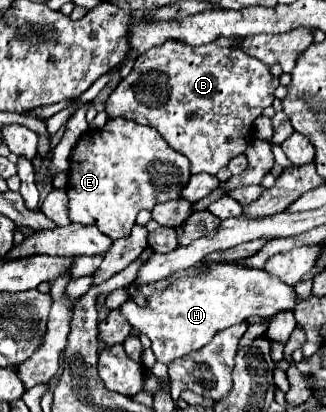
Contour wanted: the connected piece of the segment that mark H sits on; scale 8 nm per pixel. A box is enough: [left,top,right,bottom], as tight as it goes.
[119,264,295,364]

